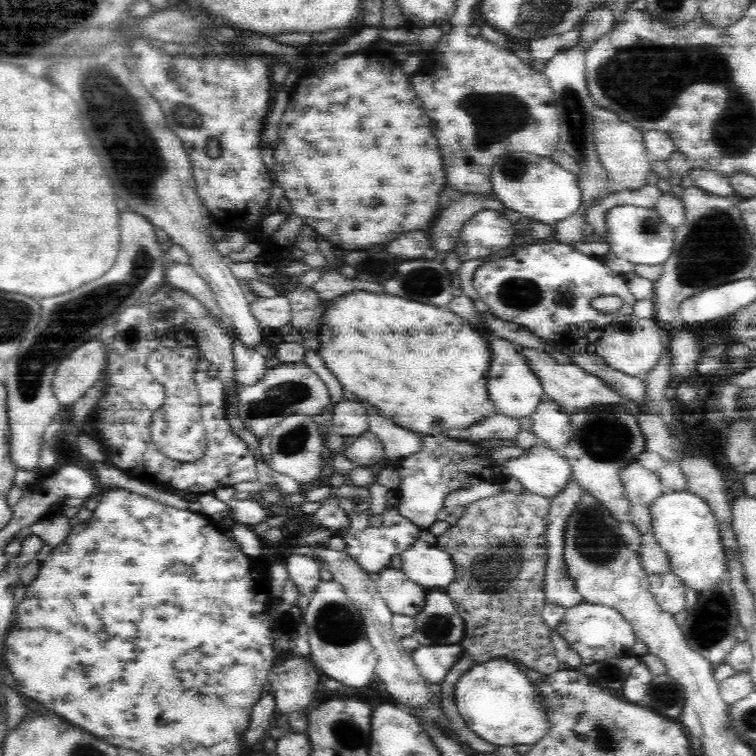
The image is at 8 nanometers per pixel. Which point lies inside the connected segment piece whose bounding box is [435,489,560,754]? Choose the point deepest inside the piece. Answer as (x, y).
(500, 602)

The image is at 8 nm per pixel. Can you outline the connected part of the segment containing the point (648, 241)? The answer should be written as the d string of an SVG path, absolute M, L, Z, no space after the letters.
M625 204L615 206L605 214L607 226L607 242L609 250L617 258L622 258L634 264L662 264L674 252L675 229L662 221L655 207L644 208Z

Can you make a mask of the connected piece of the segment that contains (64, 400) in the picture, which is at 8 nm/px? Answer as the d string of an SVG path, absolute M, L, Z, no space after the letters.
M99 337L91 338L64 358L52 380L52 391L64 408L82 398L100 378L107 364L106 347Z

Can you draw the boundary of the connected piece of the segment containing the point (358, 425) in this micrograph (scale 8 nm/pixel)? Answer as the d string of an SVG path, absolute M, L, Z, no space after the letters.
M344 399L338 402L332 413L333 430L341 436L357 436L369 431L366 408L360 402Z

